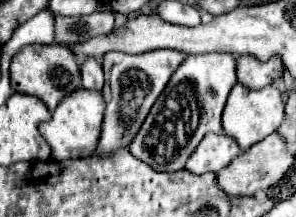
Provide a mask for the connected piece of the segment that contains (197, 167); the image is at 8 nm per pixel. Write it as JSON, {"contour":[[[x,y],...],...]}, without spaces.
{"contour":[[[207,134],[197,150],[189,156],[185,170],[203,174],[203,172],[219,172],[225,168],[237,154],[239,154],[239,144],[227,136],[227,134]]]}

